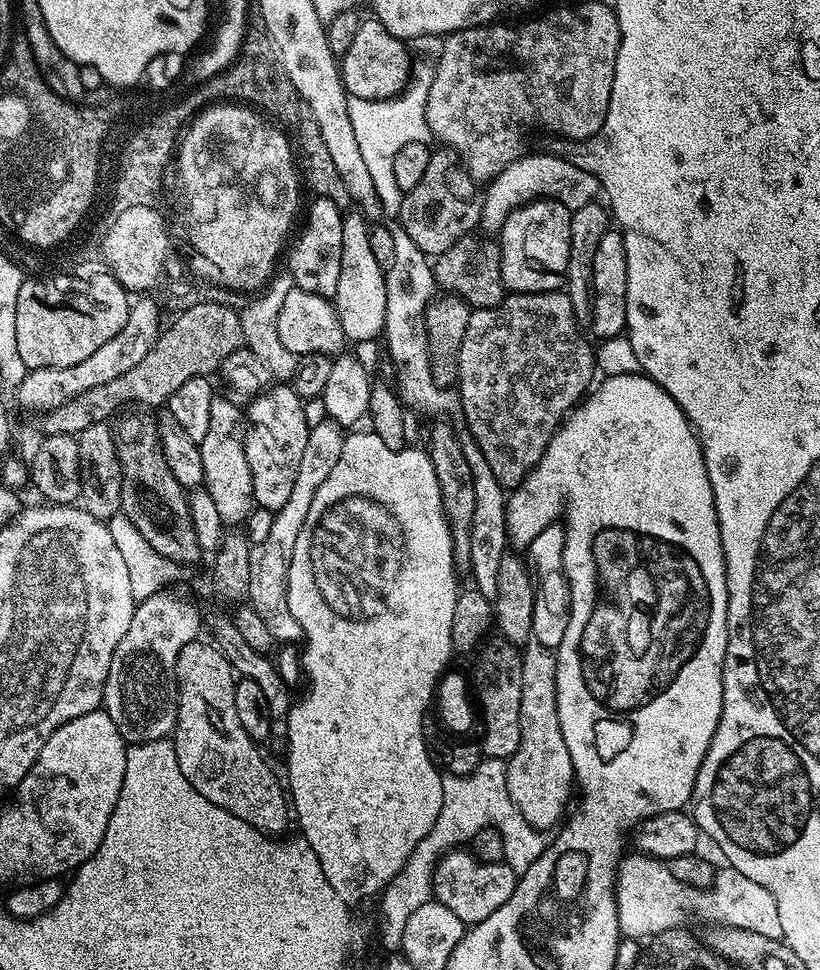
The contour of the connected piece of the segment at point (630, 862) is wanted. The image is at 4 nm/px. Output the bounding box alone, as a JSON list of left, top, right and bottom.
[616,850,783,942]

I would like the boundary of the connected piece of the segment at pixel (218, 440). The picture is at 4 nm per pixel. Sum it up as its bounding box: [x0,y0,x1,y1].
[200,395,254,526]

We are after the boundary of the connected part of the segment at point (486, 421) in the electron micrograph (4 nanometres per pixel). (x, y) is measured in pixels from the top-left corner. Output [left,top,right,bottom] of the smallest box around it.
[454,290,597,490]

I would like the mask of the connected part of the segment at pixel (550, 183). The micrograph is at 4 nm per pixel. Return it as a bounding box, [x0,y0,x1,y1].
[479,152,602,233]

